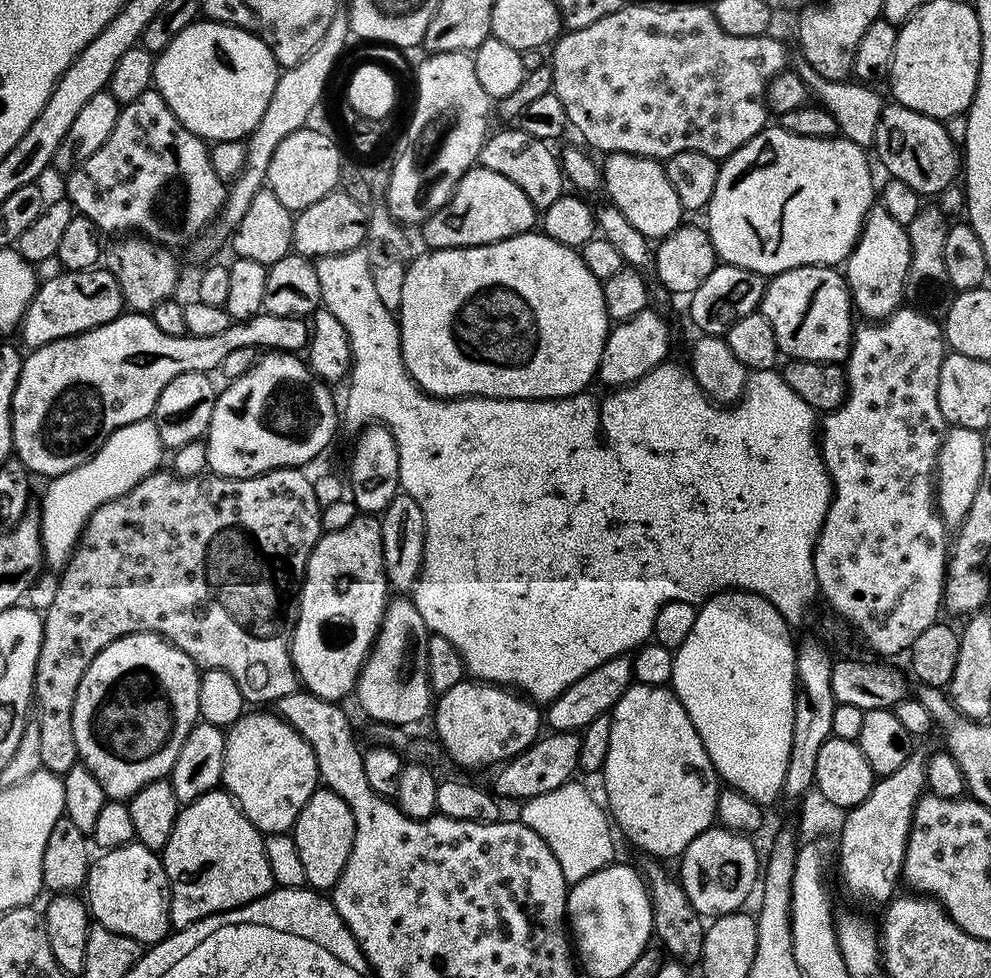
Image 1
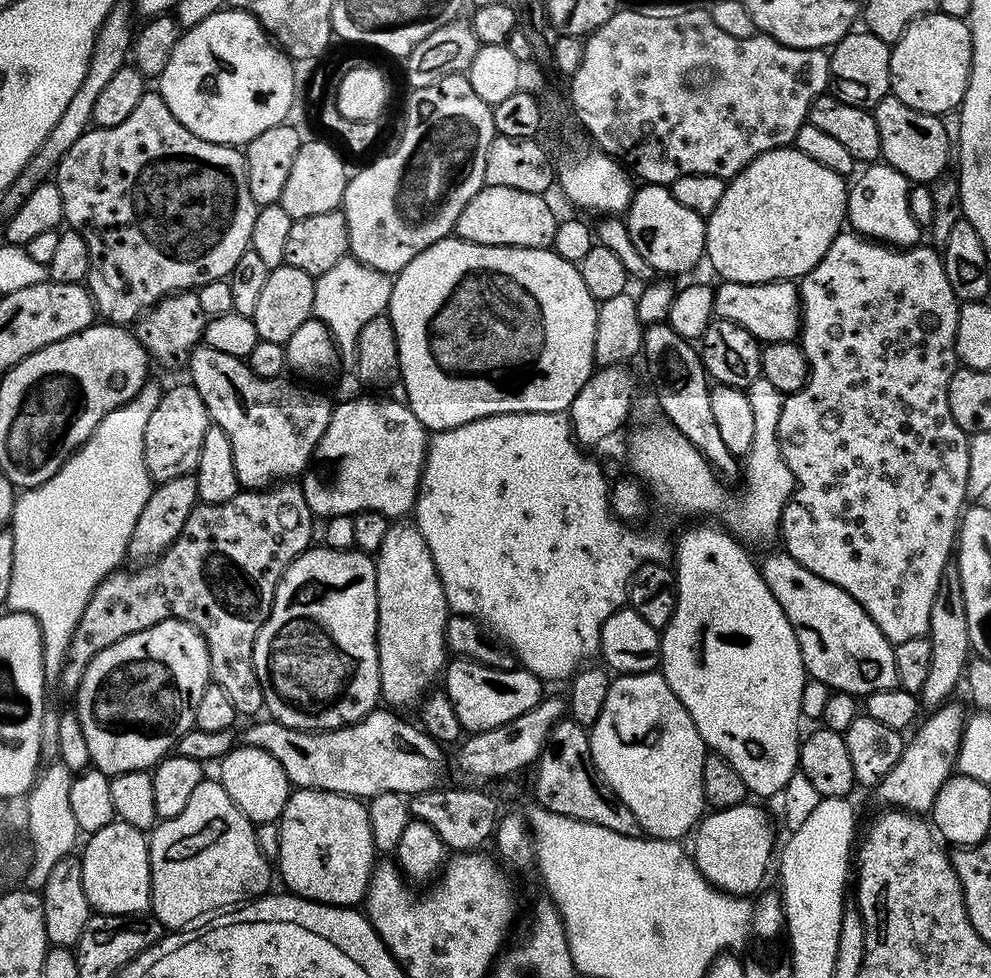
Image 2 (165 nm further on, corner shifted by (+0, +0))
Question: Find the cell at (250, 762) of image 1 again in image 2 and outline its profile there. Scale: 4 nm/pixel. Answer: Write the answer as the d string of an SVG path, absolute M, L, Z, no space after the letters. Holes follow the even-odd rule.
M236 746L231 752L220 757L218 767L221 786L226 790L226 794L230 794L238 810L242 810L242 814L246 814L246 818L251 820L253 825L279 821L290 795L290 785L288 775L270 753L261 748Z

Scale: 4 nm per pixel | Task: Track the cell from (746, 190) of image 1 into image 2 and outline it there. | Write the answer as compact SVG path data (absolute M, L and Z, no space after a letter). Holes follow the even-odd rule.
M785 146L764 152L761 156L754 157L737 176L727 181L724 193L722 194L722 202L718 202L718 206L712 212L712 215L707 217L707 263L712 263L712 268L721 276L719 278L721 281L730 284L769 284L771 280L795 281L797 278L806 275L814 266L818 266L818 262L826 254L830 242L841 231L842 225L846 220L847 211L848 184L846 183L845 177L839 176L834 170L826 170L826 166L822 166L822 162L814 162L814 158L806 158L806 154L802 154L795 146Z

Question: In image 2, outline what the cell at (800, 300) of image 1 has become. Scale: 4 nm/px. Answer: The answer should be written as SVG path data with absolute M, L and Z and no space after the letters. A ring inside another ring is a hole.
M771 280L769 284L721 283L715 289L714 312L717 317L744 327L756 340L764 344L783 340L795 341L802 331L800 293L791 280Z

